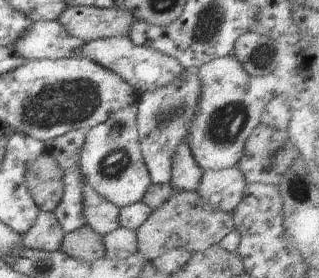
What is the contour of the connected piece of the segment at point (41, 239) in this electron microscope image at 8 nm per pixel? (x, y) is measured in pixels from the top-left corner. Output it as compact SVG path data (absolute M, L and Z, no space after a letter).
M40 212L34 227L22 236L22 243L28 249L54 252L60 250L64 239L64 230L54 212Z

